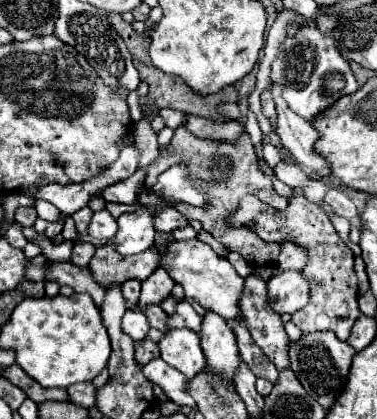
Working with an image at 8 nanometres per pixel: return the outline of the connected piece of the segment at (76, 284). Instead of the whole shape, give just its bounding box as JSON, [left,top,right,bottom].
[47,262,107,308]

